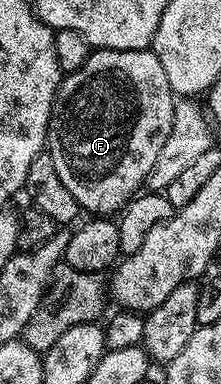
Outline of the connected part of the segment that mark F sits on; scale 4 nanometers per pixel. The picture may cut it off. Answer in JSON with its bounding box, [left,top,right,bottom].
[45,48,176,214]

